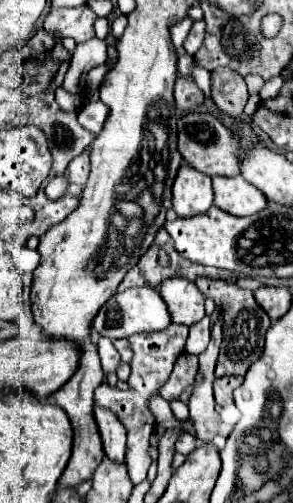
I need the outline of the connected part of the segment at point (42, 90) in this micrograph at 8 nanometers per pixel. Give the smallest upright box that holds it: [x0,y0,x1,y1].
[20,28,94,178]

